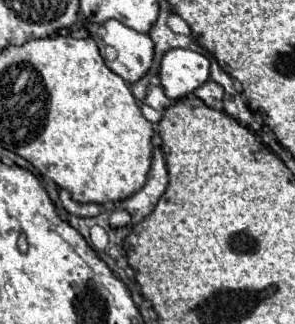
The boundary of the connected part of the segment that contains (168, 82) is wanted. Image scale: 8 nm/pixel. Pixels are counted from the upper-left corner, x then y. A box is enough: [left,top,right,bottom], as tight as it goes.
[159,49,209,99]

